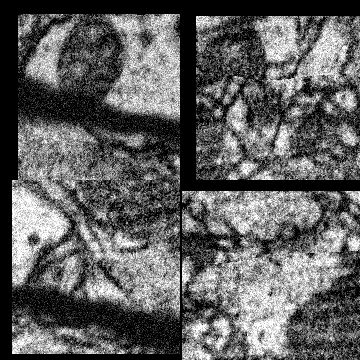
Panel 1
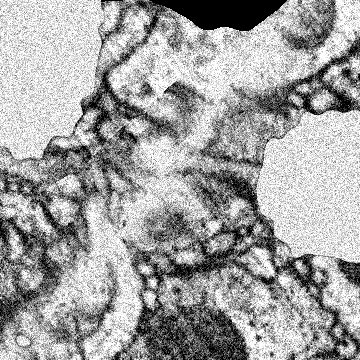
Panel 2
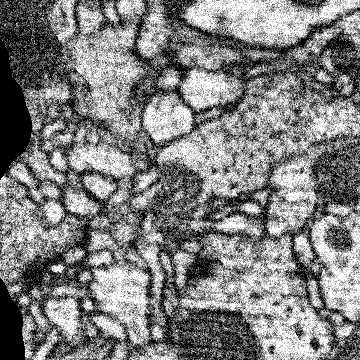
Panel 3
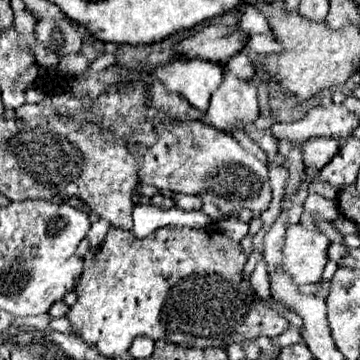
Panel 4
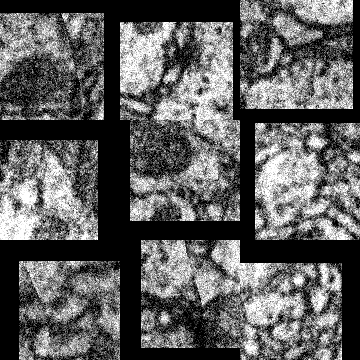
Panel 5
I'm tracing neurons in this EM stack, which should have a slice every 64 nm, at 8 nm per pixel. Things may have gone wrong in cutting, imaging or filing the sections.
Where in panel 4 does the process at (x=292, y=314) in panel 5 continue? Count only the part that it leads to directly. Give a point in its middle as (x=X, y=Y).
(x=335, y=120)

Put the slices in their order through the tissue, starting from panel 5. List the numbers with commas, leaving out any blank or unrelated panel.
5, 3, 4, 2, 1

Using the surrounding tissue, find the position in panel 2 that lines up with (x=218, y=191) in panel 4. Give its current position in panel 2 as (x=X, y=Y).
(x=186, y=231)

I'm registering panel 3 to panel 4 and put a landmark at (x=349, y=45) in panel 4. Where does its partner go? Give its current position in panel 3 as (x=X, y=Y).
(x=70, y=75)

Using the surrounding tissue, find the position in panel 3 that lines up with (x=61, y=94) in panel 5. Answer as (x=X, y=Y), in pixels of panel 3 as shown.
(x=199, y=352)

